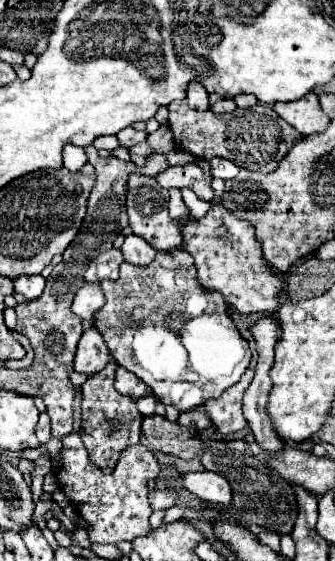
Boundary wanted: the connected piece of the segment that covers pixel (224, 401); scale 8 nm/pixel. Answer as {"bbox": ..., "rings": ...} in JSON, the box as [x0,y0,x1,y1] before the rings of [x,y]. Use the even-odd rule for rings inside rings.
{"bbox":[202,368,254,434],"rings":[[[248,368],[240,382],[234,384],[230,390],[226,390],[220,398],[212,398],[206,400],[202,404],[202,410],[208,414],[208,418],[212,420],[214,428],[222,434],[234,434],[246,428],[246,418],[242,414],[242,396],[246,392],[246,388],[250,386],[254,376],[254,370]]]}

